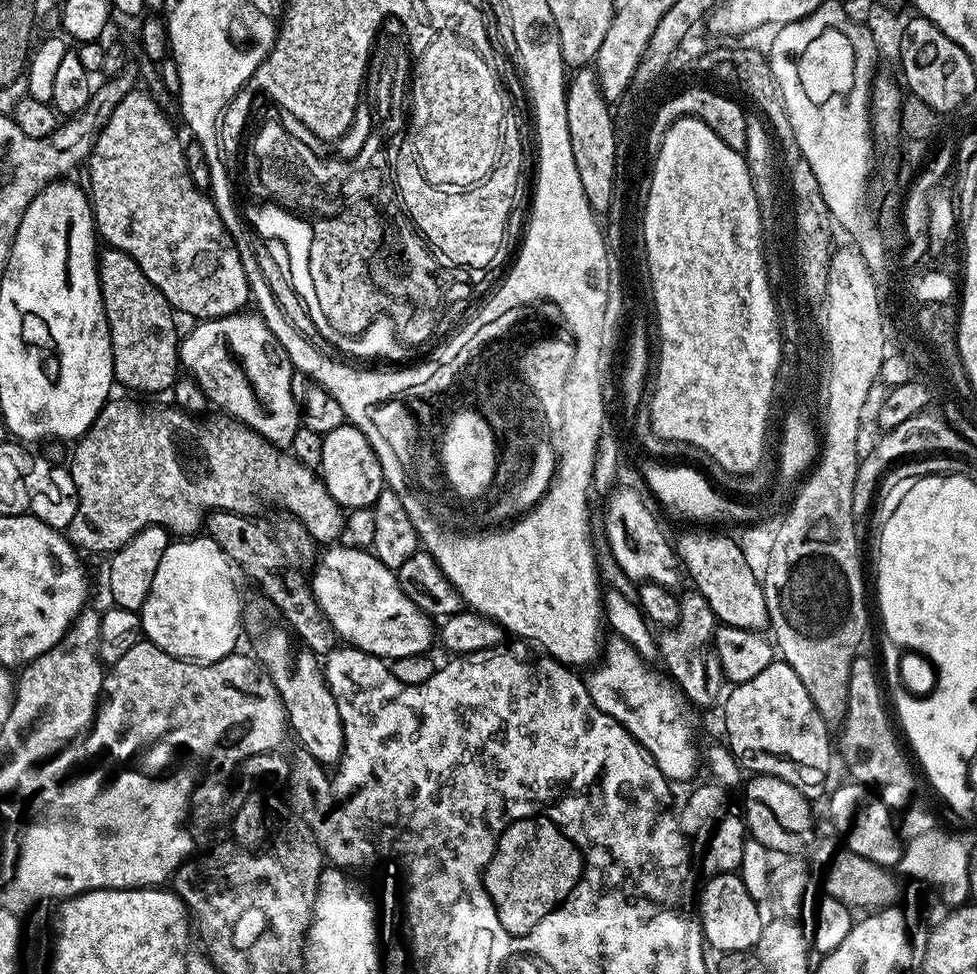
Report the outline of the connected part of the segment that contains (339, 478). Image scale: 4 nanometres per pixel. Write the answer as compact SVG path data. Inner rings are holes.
M346 422L334 430L323 433L322 462L318 472L324 481L326 490L336 499L336 503L340 505L341 509L344 510L372 508L381 492L385 491L386 488L386 484L384 484L384 476L386 480L385 465L383 463L380 465L380 460L376 457L375 450L372 449L373 441L370 439L369 433L364 428L362 430L356 427L360 426L352 422Z

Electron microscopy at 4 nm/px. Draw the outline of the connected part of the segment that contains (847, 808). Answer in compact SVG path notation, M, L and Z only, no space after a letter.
M847 782L840 784L832 792L828 800L827 819L848 839L847 851L858 854L870 862L880 864L883 868L895 869L902 860L902 844L896 841L896 828L892 825L893 813L875 799L873 793L863 784Z

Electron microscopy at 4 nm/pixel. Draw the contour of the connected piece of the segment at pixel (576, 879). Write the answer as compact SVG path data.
M548 817L516 820L500 833L495 854L484 871L484 886L509 932L526 935L537 931L583 879L584 858L580 848Z

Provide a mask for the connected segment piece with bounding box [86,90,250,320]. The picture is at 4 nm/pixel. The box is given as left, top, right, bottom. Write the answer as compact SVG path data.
M134 90L126 94L122 102L118 102L114 114L110 114L104 129L98 134L92 153L86 161L92 219L99 239L107 247L130 254L130 258L138 262L142 274L146 274L146 278L154 282L154 286L177 313L185 312L200 320L235 316L250 300L245 260L240 257L211 195L204 193L203 196L196 189L196 184L188 173L184 148L172 128L173 121L160 112L144 90Z

